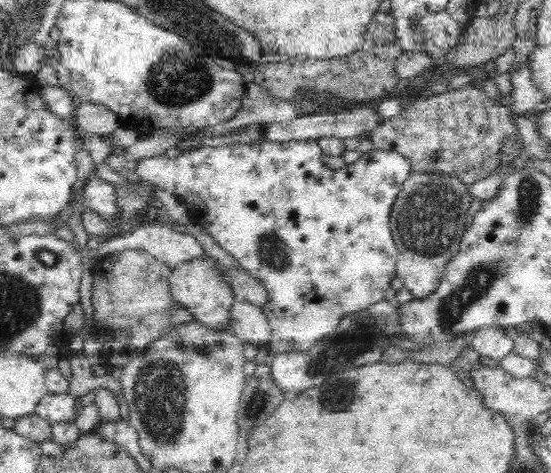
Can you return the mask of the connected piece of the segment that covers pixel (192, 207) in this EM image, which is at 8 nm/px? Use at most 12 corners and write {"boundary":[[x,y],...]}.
{"boundary":[[317,140],[135,161],[307,351],[396,277],[411,161]]}

